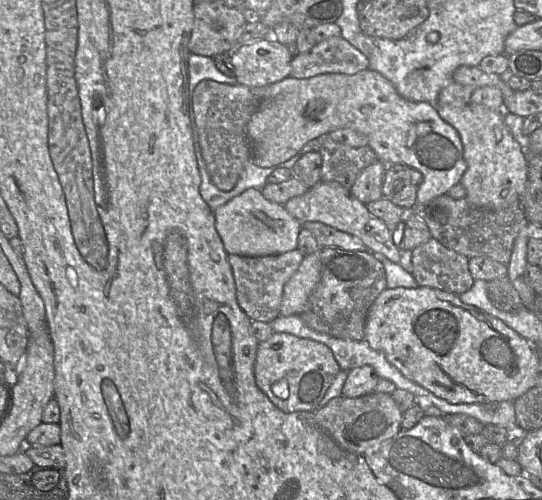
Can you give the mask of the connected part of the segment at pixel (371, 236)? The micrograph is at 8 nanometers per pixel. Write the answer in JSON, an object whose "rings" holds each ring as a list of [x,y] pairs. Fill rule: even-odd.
{"rings":[[[321,181],[308,189],[303,195],[296,196],[284,204],[285,209],[301,223],[322,222],[328,226],[359,237],[372,251],[379,252],[394,263],[399,263],[401,249],[395,245],[392,232],[379,218],[372,215],[366,204],[358,200],[349,189],[338,182]]]}

